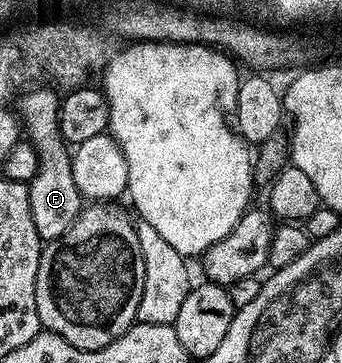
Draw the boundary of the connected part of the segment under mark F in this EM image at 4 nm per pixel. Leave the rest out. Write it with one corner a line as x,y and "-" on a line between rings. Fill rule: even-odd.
32,88
21,93
18,98
18,118
23,133
38,152
38,172
27,183
28,207
34,220
37,239
44,244
58,240
58,236
62,236
66,228
74,224
82,209
82,195
78,192
78,184
74,184
72,154
58,128
60,100
61,95
52,88

